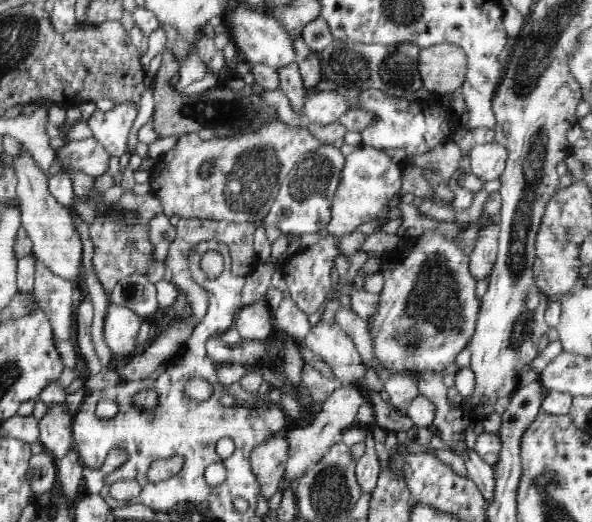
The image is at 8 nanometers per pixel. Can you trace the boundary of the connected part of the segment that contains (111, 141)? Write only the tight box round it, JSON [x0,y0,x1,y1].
[87,104,138,157]

